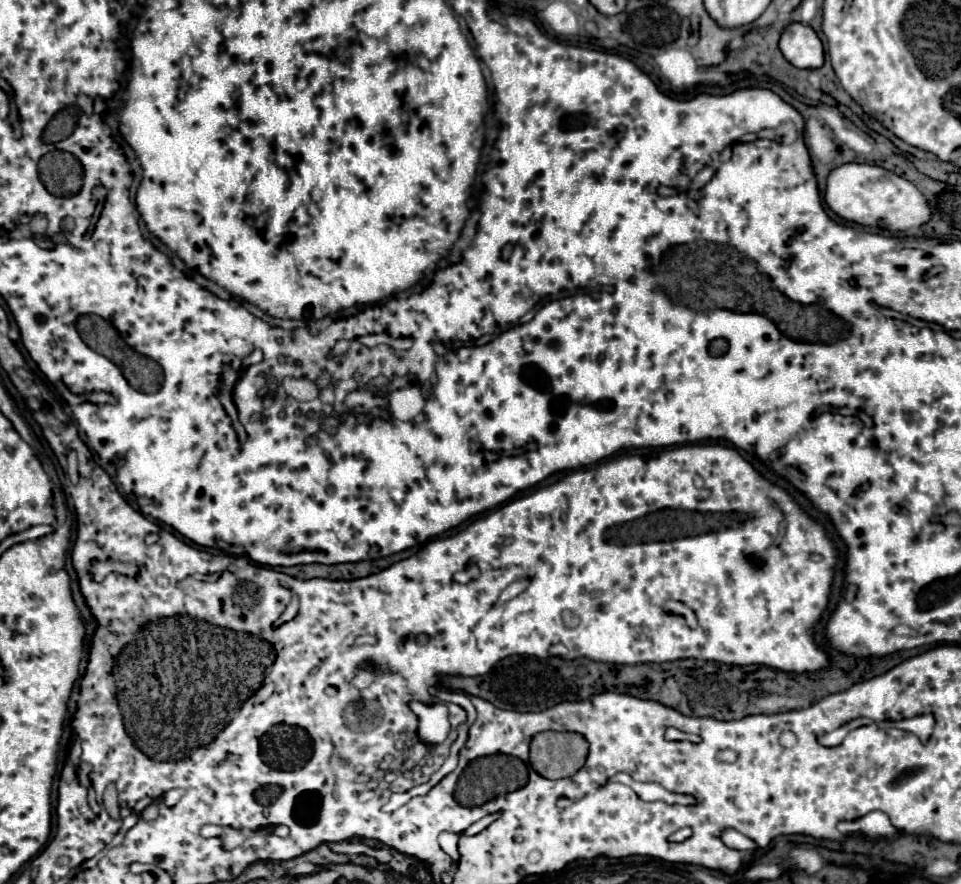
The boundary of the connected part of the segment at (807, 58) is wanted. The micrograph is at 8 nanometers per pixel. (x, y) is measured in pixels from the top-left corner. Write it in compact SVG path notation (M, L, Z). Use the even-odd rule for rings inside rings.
M791 22L785 26L779 50L797 68L821 68L823 66L823 46L819 36L811 26L801 22Z

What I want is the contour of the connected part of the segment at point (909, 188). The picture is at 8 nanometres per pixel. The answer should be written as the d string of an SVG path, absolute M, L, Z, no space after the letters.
M843 164L835 168L827 178L825 192L827 206L841 218L857 222L861 226L883 228L887 232L903 232L909 228L921 228L931 220L931 208L925 196L905 178L879 166L869 164Z

